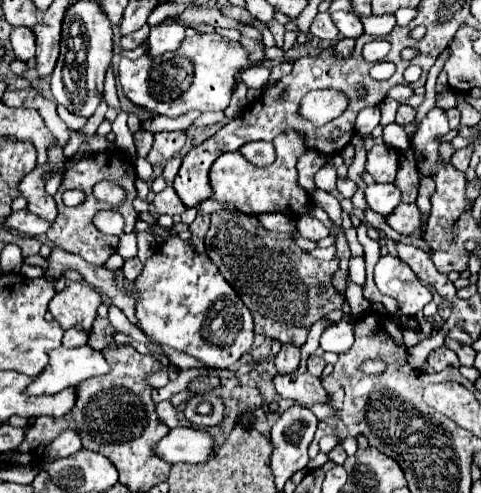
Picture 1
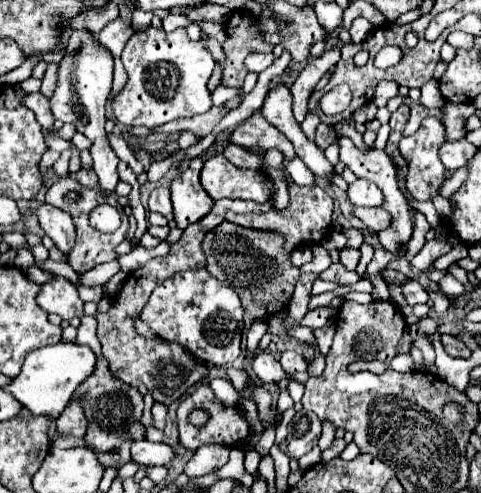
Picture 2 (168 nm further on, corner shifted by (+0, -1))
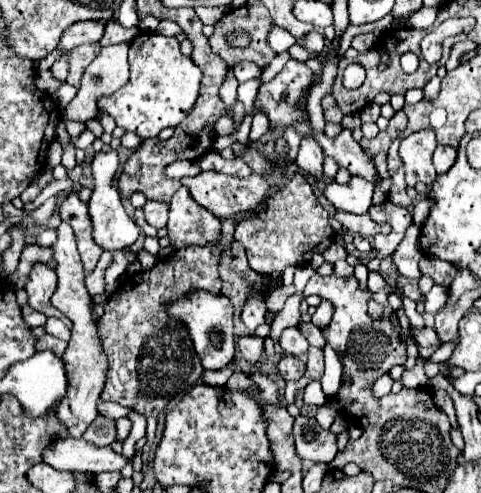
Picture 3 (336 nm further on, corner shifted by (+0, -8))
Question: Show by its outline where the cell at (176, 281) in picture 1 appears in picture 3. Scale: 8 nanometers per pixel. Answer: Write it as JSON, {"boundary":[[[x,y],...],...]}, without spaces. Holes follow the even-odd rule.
{"boundary":[[[192,292],[190,296],[170,302],[168,314],[184,320],[184,324],[190,330],[194,348],[196,348],[196,352],[202,360],[202,366],[206,370],[220,370],[234,358],[234,346],[236,346],[236,336],[234,336],[234,326],[232,326],[234,308],[232,308],[230,300],[226,300],[222,294]]]}

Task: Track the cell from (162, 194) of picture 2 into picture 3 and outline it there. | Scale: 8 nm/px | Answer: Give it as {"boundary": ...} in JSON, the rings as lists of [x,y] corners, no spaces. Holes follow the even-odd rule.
{"boundary":[[[148,200],[144,204],[144,218],[150,226],[154,228],[164,228],[166,226],[166,220],[168,220],[168,204],[162,204],[162,202],[154,202],[154,200]]]}

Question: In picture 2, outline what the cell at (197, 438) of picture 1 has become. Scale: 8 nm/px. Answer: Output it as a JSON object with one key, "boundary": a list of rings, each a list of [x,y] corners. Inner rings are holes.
{"boundary":[[[134,441],[132,459],[140,465],[166,465],[176,457],[174,449],[168,443],[152,443],[152,441]]]}

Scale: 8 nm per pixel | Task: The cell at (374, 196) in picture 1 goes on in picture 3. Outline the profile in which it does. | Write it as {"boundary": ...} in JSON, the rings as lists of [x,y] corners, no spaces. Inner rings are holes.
{"boundary":[[[352,176],[346,184],[338,184],[334,180],[328,182],[322,194],[336,210],[364,214],[372,204],[372,190],[374,190],[372,182],[364,180],[362,176]]]}

